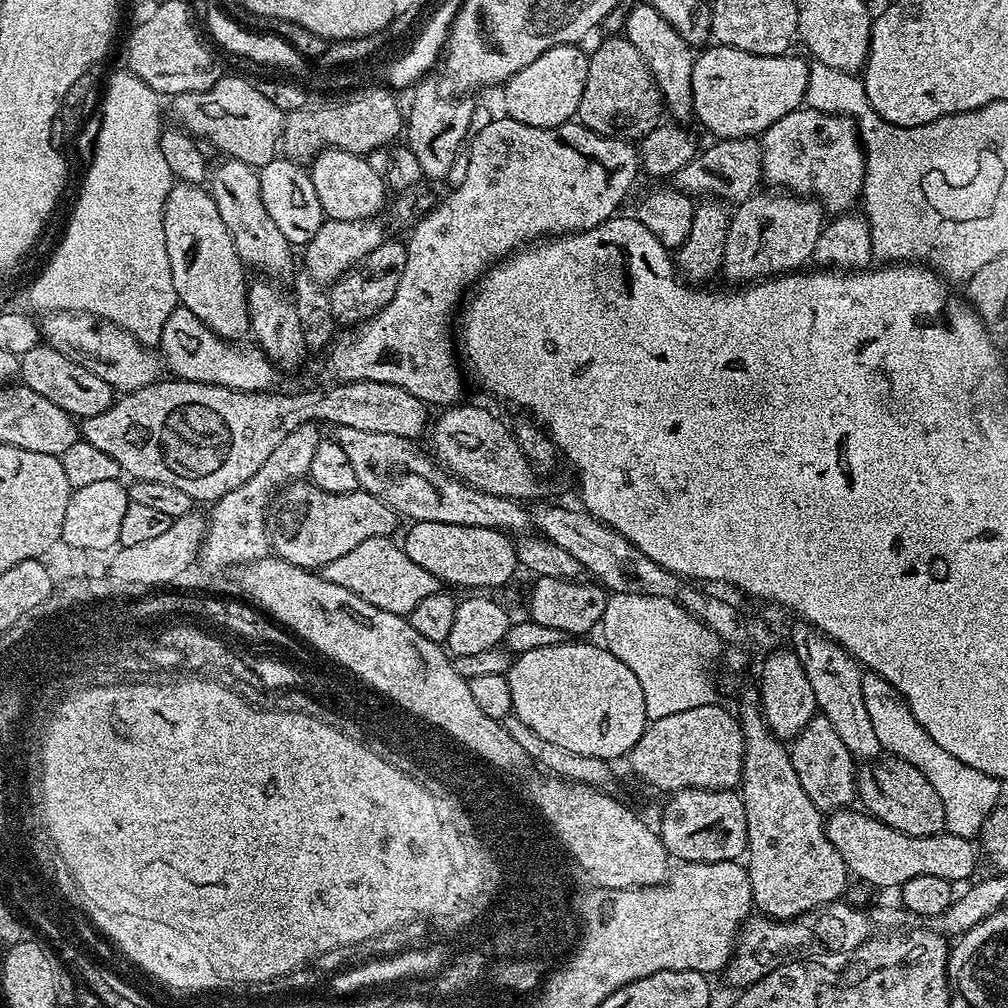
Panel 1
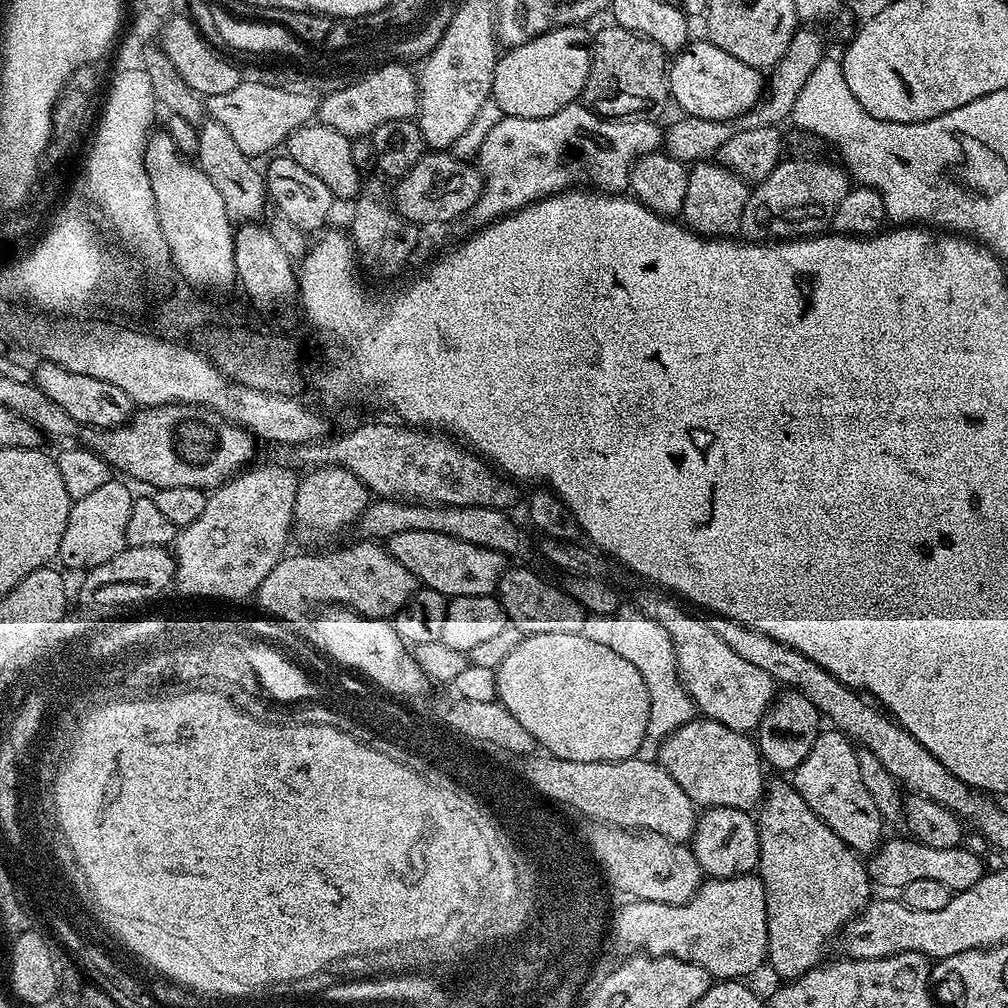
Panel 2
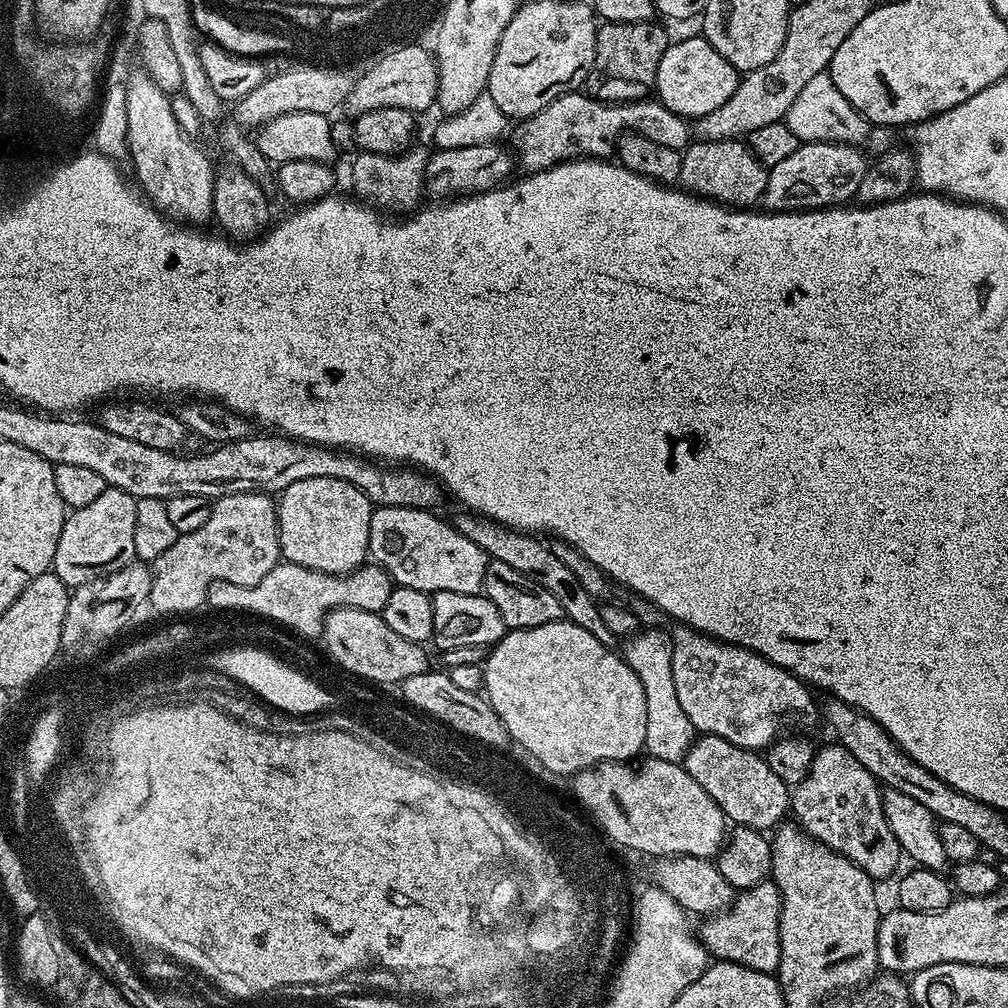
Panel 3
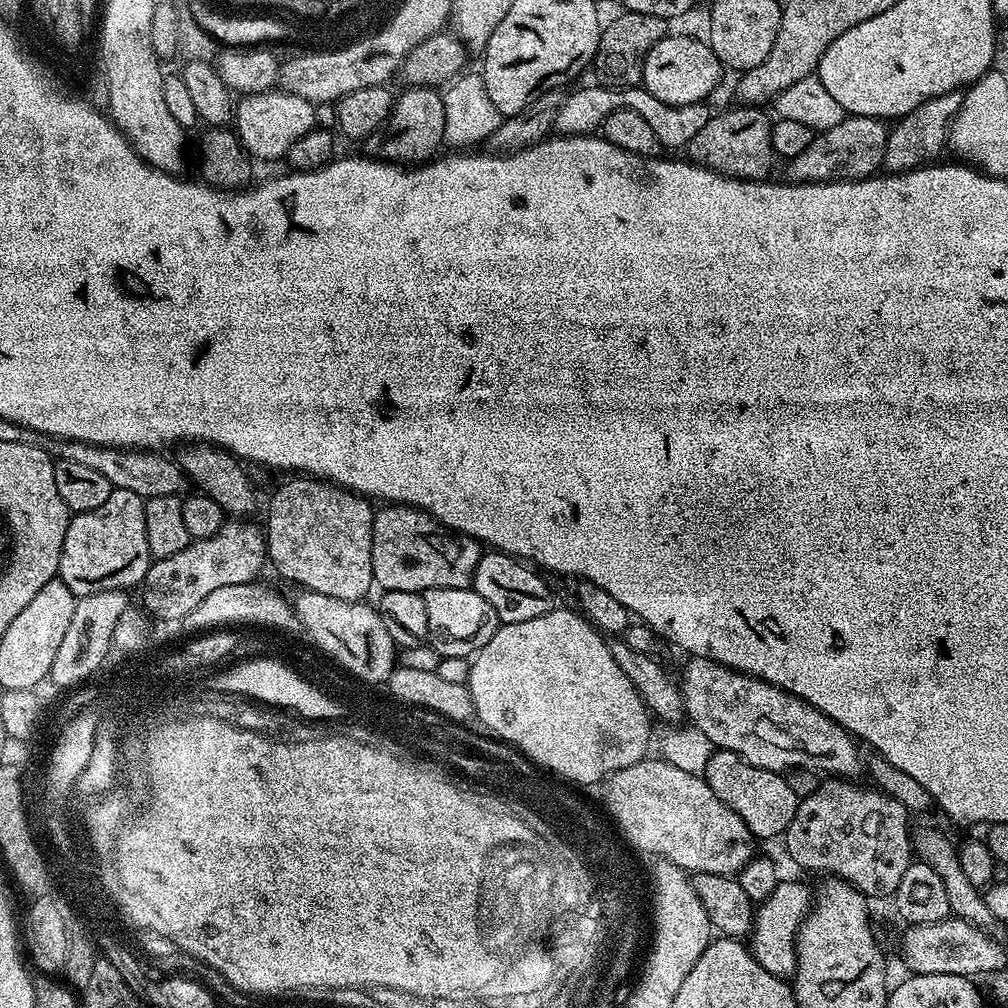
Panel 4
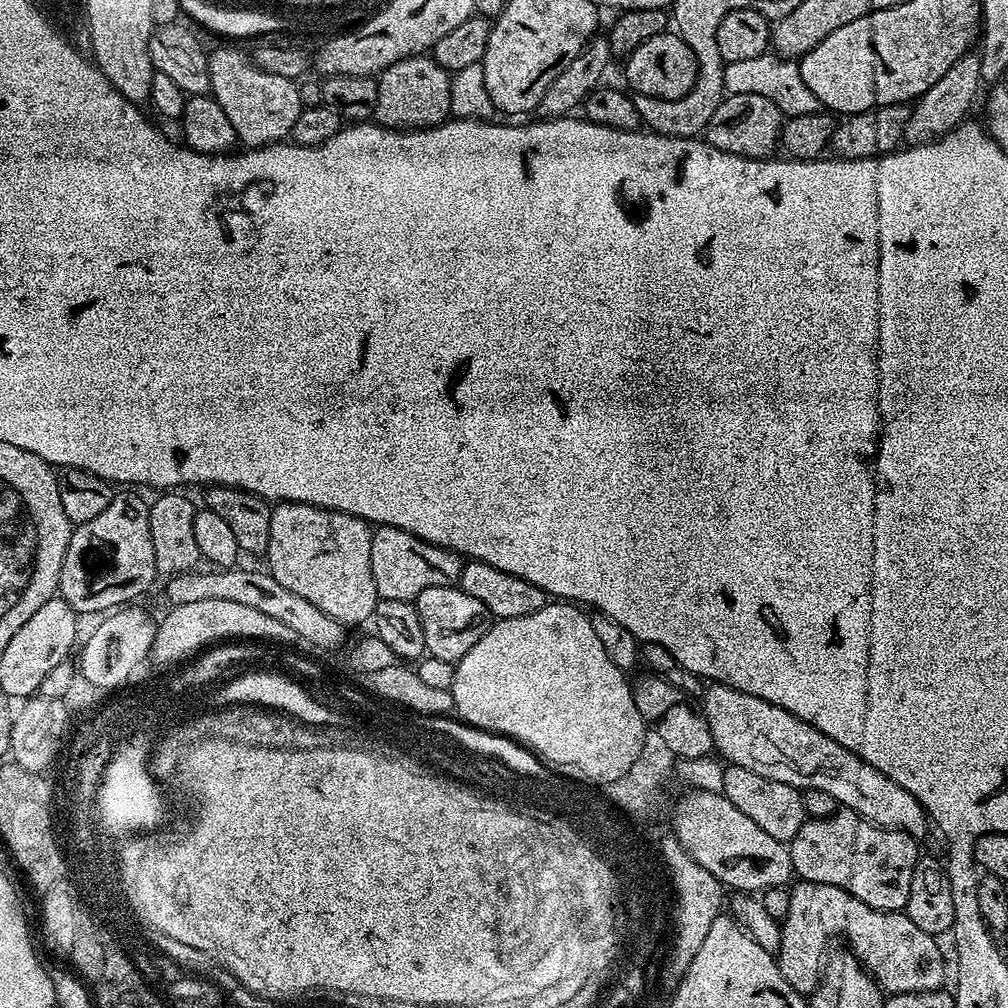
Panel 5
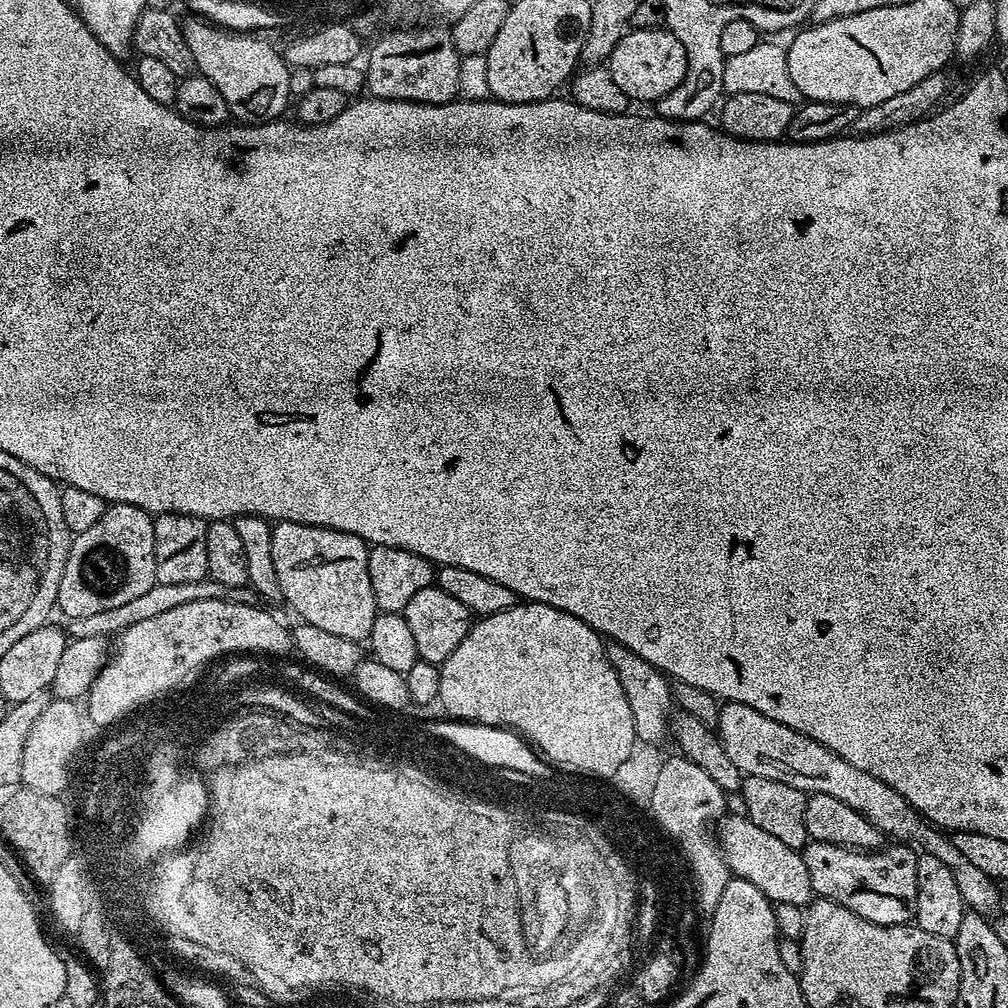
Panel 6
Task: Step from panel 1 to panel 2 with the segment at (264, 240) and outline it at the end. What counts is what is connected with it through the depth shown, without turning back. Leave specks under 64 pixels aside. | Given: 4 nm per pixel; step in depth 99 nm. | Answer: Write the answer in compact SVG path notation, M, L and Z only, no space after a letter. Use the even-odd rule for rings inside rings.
M205 119L199 130L194 160L210 178L210 182L214 182L218 194L222 194L222 202L226 202L226 214L233 222L259 221L265 215L264 204L266 208L266 176L261 166L259 168L256 165L259 163L253 157L242 154L241 148L234 142L234 134L230 134L222 122Z

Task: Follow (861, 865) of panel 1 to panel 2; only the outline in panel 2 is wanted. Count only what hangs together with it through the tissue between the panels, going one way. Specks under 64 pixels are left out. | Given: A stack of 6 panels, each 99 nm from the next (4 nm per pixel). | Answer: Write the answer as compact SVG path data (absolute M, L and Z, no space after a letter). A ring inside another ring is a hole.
M915 838L908 840L885 839L875 852L871 853L866 867L868 875L877 885L884 888L902 890L910 882L918 878L930 878L933 882L942 882L952 893L965 892L974 886L984 876L985 861L968 849L968 846L951 848L950 850L937 850L935 846L920 844Z

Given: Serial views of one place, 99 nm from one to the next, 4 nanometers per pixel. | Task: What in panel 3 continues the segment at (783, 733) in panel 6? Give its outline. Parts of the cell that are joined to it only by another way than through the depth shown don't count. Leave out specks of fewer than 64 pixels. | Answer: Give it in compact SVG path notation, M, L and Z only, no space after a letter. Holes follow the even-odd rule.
M676 624L672 628L674 690L697 733L726 738L726 742L734 742L734 746L767 750L776 743L783 728L796 730L799 724L815 722L813 689L792 672L772 664L757 652L749 652L736 644L723 644L688 625Z

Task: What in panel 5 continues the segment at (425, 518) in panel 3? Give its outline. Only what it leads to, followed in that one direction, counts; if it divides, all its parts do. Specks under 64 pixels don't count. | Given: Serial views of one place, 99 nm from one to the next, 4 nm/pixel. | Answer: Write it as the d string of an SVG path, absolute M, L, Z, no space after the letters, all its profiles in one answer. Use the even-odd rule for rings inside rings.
M381 524L372 533L370 570L374 574L376 595L381 600L415 601L416 596L422 594L422 590L430 590L430 586L459 585L461 567L461 557L451 548L431 544L401 528Z

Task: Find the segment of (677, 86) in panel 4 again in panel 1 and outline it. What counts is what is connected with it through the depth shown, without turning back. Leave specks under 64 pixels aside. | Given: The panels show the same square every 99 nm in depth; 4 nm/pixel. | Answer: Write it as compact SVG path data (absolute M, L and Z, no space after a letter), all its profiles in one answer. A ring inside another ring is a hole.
M725 44L708 46L701 52L704 53L696 56L692 71L692 111L695 119L704 123L705 130L713 132L713 137L722 140L759 137L778 118L786 118L786 114L804 104L809 61L803 55L759 56Z

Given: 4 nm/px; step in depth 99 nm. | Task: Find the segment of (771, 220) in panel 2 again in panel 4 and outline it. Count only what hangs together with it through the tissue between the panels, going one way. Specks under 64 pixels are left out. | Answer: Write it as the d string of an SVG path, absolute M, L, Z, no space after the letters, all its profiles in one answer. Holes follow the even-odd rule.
M845 115L838 126L815 133L810 146L787 161L787 179L793 184L819 184L821 180L867 180L884 168L889 131L889 125L876 116Z

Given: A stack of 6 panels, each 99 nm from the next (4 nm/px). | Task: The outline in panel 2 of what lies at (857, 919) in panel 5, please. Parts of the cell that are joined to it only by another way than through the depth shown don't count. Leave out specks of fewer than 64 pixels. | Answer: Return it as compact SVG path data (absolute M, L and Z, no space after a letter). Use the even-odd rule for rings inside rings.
M756 874L722 878L721 880L708 878L701 883L699 890L692 895L687 904L663 904L662 902L650 902L649 900L635 900L632 907L625 908L624 912L621 912L619 919L615 919L610 925L610 932L612 932L612 936L610 936L611 943L622 946L623 949L629 949L634 954L673 956L682 962L694 962L698 966L702 966L702 970L709 972L717 981L748 978L744 976L758 971L762 966L765 967L768 958L768 919L766 918L766 890L764 889L764 883Z

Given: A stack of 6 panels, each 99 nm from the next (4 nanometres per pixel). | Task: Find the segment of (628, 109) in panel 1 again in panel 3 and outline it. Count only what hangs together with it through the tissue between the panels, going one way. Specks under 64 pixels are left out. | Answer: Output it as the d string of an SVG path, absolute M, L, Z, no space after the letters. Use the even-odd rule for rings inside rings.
M654 20L642 23L604 22L597 27L596 57L586 81L589 96L608 104L628 104L653 95L658 62L670 43L667 32L656 23Z

